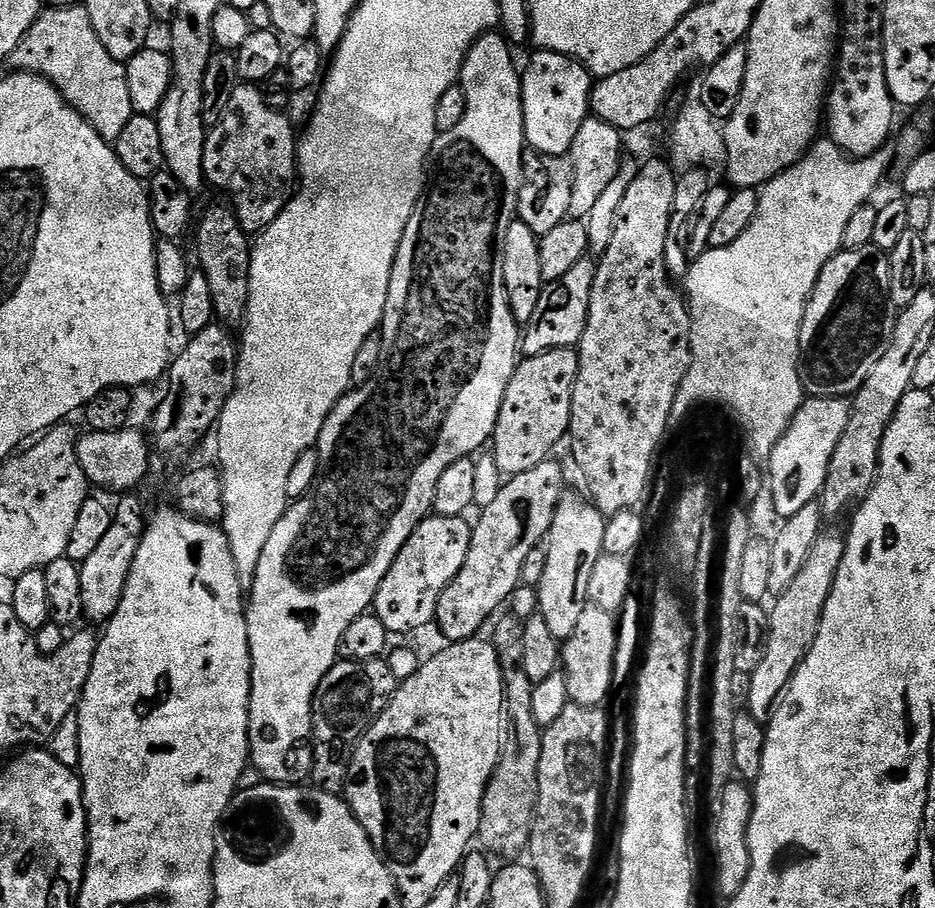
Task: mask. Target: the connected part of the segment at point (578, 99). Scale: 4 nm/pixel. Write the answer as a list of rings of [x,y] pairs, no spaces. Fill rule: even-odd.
[[[543,50],[533,53],[528,65],[525,68],[523,65],[520,78],[524,139],[531,151],[567,157],[574,146],[578,129],[590,115],[594,77],[580,61],[566,54]]]

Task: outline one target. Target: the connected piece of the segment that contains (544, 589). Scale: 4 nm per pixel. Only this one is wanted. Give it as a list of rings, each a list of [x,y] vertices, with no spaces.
[[[561,496],[554,510],[552,525],[546,537],[546,574],[542,574],[542,582],[538,586],[539,615],[552,624],[556,639],[561,642],[574,634],[578,618],[582,618],[582,610],[589,604],[590,573],[594,571],[594,562],[598,562],[598,558],[604,555],[602,538],[606,517],[597,510],[595,504],[581,496]]]

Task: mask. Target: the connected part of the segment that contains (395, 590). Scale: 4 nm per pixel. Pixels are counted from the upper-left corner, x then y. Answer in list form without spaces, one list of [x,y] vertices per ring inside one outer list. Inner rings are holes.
[[[429,515],[416,527],[414,534],[410,534],[406,546],[398,550],[398,558],[394,558],[394,566],[386,570],[386,578],[382,578],[382,586],[378,586],[378,594],[374,601],[374,614],[382,622],[382,626],[386,626],[389,634],[409,634],[416,627],[435,621],[438,598],[444,593],[446,586],[450,586],[458,570],[462,570],[466,554],[470,550],[473,525],[467,524],[466,521],[464,516]]]

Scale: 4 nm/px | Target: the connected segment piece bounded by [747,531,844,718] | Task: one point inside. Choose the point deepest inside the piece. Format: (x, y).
(790, 632)

